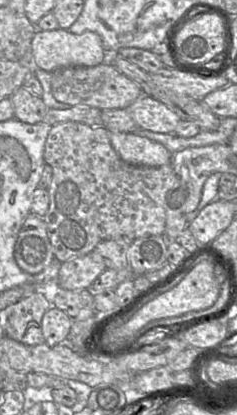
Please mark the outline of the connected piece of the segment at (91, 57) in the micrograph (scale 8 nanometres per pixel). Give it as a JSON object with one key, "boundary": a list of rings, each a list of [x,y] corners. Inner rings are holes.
{"boundary":[[[68,29],[36,30],[32,42],[33,67],[47,72],[72,66],[96,66],[108,61],[108,54],[103,48],[101,37],[91,31],[73,34]]]}

